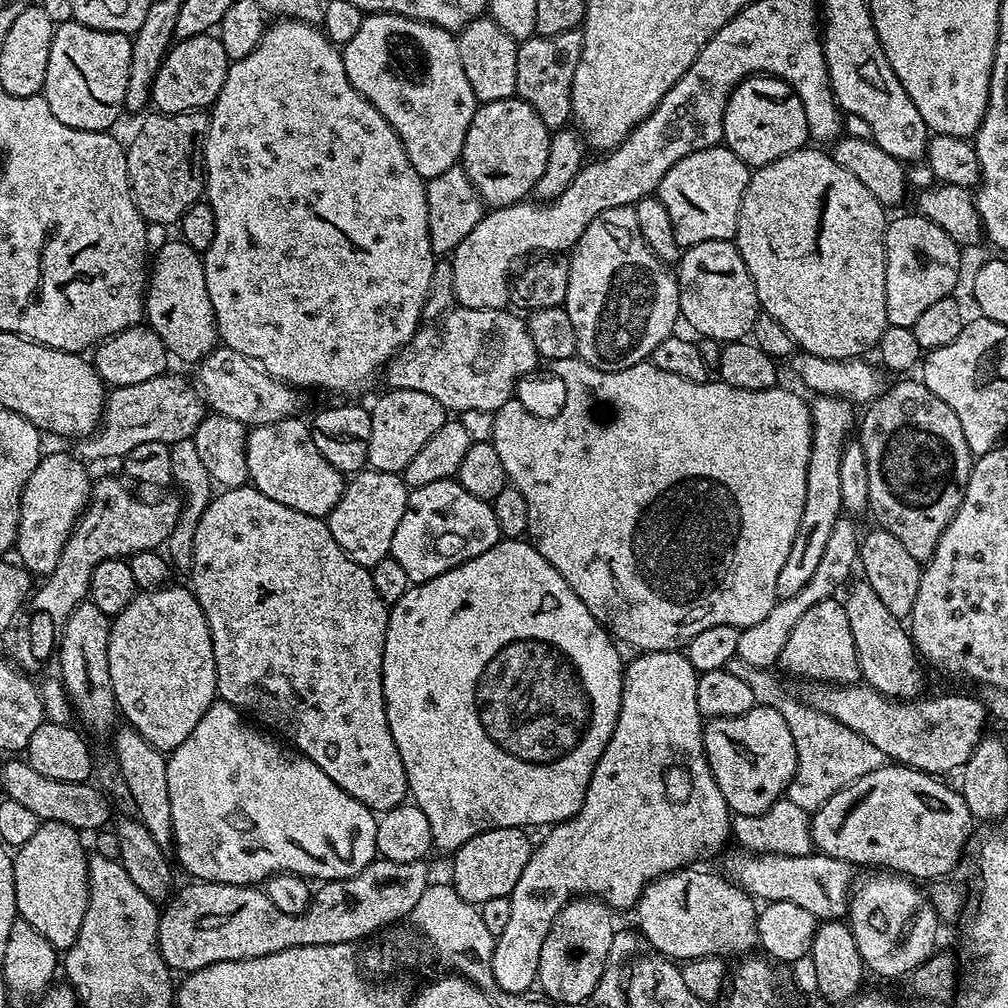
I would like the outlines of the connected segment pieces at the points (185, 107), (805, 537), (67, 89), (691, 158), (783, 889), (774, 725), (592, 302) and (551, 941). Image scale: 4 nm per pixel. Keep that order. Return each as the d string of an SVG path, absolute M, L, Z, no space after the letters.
M205 34L176 40L168 49L166 58L152 83L151 103L155 111L173 116L179 112L199 112L211 109L226 82L229 63L219 35Z
M816 396L811 401L810 407L812 409L812 453L806 476L806 506L802 506L802 522L798 522L798 534L794 534L794 546L790 546L790 554L786 557L782 570L778 570L776 595L782 600L798 594L798 590L806 586L818 562L822 562L826 542L844 512L838 469L842 463L842 450L850 439L848 431L851 428L853 431L854 428L854 416L852 420L854 408L841 396Z
M69 22L59 25L50 46L50 62L46 62L46 82L43 98L54 110L54 118L58 122L66 122L66 126L91 132L107 132L112 123L125 111L126 82L130 82L130 54L132 42L120 32L94 30L85 24Z
M726 146L691 152L689 156L670 166L670 170L662 178L658 195L662 206L666 206L666 214L670 214L670 222L674 226L674 238L681 249L691 248L698 242L732 240L735 237L738 214L749 175L749 165L744 164L742 158L738 158L738 154L734 154Z
M736 850L728 860L728 868L732 883L757 901L794 902L794 906L810 910L820 922L847 917L854 868L837 856L779 856L773 852L749 854Z
M755 707L746 710L746 714L708 720L704 725L704 753L708 756L714 782L718 782L718 790L722 790L722 798L726 798L729 809L738 816L762 814L787 793L788 784L796 772L794 741L785 719L774 709Z
M635 207L626 208L607 208L602 210L602 214L598 214L598 218L594 218L594 222L590 222L590 226L586 226L586 230L582 230L582 238L578 238L578 242L570 250L570 259L568 260L568 269L570 270L570 286L566 289L566 298L562 307L566 314L570 316L571 325L574 326L574 333L577 338L577 346L575 355L586 361L591 368L597 368L603 372L613 372L614 370L622 370L629 368L635 364L643 364L651 357L654 346L658 346L658 342L662 342L667 336L673 335L677 331L676 320L681 319L680 315L680 281L677 273L672 272L665 261L658 258L658 254L652 252L652 247L642 238L642 230L638 226L638 214Z
M573 898L554 918L546 938L542 942L542 950L536 955L536 978L539 991L548 997L549 1001L560 1004L580 1004L583 1000L591 1001L596 994L596 987L602 978L604 968L608 965L610 942L614 931L612 924L613 909L603 900L595 898Z

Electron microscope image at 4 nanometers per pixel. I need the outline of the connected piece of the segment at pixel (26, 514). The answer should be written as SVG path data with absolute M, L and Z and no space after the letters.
M64 452L42 455L21 494L20 525L14 552L20 555L19 563L40 578L51 576L58 566L62 546L66 546L72 527L88 507L88 497L92 494L93 481L88 480L85 461L73 456Z

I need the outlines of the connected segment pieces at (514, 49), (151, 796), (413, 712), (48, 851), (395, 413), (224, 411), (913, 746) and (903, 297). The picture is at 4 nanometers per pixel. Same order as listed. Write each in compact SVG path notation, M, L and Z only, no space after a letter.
M485 14L471 20L461 28L456 36L458 58L462 58L462 70L470 81L470 90L474 90L480 104L489 104L499 100L510 100L516 96L518 82L518 41L510 38L498 22Z
M129 726L117 727L111 737L112 744L116 747L116 764L120 767L120 776L124 779L124 788L136 807L135 815L150 830L150 838L158 842L158 846L165 850L173 847L172 835L174 834L174 817L170 815L170 786L166 786L166 766L168 761L165 753L160 752L138 730Z
M524 538L519 540L501 539L499 544L495 544L490 550L486 550L486 554L478 554L478 558L470 558L466 562L462 562L458 566L446 570L446 574L431 576L424 584L411 585L408 592L402 594L402 598L398 598L398 602L389 607L388 629L386 630L384 657L382 658L382 686L384 687L386 718L390 726L390 734L394 738L394 746L398 746L398 754L402 758L402 766L406 770L411 799L426 814L426 818L430 818L430 830L437 849L441 848L442 851L448 852L447 854L455 853L457 848L464 845L470 838L482 834L486 828L523 828L528 830L531 829L531 824L555 826L578 814L578 810L586 798L586 790L590 786L594 766L598 766L618 722L618 710L622 702L622 686L624 685L624 669L626 667L625 661L623 659L620 661L619 650L621 651L617 641L613 639L608 629L597 622L594 614L590 614L590 610L586 610L586 602L582 602L582 598L578 598L578 594L574 594L574 590L570 590L566 578L562 578L562 574L558 574L558 570L554 570L554 566L550 566L550 562L546 562L546 558L542 558L542 554L538 554L536 547Z
M49 820L18 849L12 862L19 919L30 922L58 950L74 946L88 905L88 856L80 840L76 829Z
M393 388L385 391L385 396L380 396L376 400L376 405L371 405L372 421L370 422L370 446L368 447L368 468L377 468L379 472L403 473L406 466L410 466L410 458L442 430L446 419L446 409L438 398L430 398L430 394L422 394L422 390L406 390L405 388Z
M217 346L210 355L199 361L198 368L199 391L203 395L205 405L215 415L234 418L245 426L255 426L291 420L299 413L296 411L300 408L301 393L293 385L269 376L259 364L238 354L238 350Z
M808 682L803 687L805 704L856 731L878 746L889 761L929 772L937 778L943 777L943 772L963 769L980 739L986 735L984 727L990 723L987 709L975 695L925 695L910 700L892 700L863 682L832 682L827 686Z
M913 214L913 216L900 216L897 220L889 219L884 229L884 261L886 262L886 318L891 326L910 328L914 322L934 302L942 302L942 298L953 295L957 290L956 283L960 280L960 255L962 249L955 244L932 220L925 216Z

